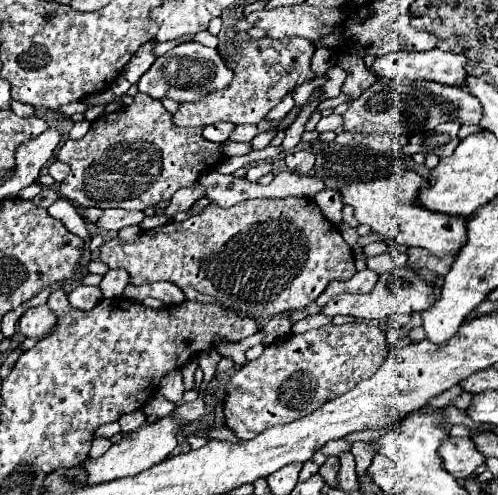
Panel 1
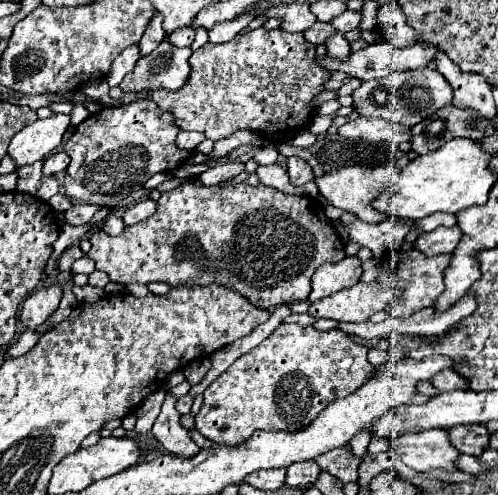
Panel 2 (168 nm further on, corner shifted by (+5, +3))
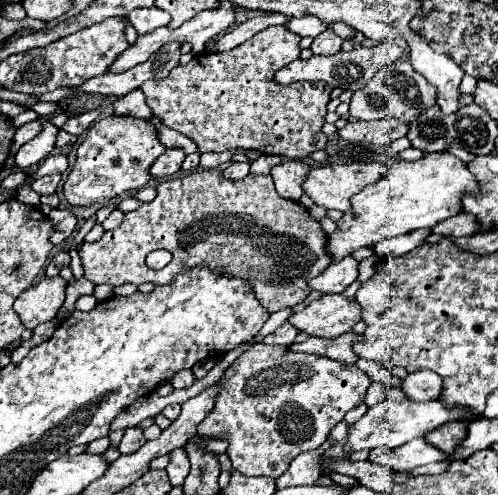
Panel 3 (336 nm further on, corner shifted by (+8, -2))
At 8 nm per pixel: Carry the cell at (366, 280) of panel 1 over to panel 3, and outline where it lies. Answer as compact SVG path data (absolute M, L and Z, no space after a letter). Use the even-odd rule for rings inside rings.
M344 257L342 261L330 263L326 271L310 281L310 287L322 293L342 293L358 277L358 261L354 257Z

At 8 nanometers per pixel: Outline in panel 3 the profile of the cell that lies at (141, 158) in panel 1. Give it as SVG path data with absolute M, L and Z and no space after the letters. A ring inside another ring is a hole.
M104 117L88 129L86 139L78 147L76 163L64 181L64 197L70 205L88 205L108 201L124 191L140 189L150 181L150 165L164 153L154 125L138 117Z

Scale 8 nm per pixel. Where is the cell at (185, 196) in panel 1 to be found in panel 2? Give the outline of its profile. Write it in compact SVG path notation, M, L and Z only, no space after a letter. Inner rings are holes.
M229 160L229 162L223 162L223 164L217 164L213 168L209 168L207 172L203 172L199 176L199 182L205 184L205 186L215 186L219 182L225 182L237 174L241 174L245 170L245 164L241 160Z

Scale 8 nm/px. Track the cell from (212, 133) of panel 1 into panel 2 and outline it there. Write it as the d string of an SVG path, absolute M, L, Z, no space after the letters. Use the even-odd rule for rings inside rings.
M179 132L177 136L177 146L185 148L185 150L195 150L199 142L205 140L205 134L199 132Z

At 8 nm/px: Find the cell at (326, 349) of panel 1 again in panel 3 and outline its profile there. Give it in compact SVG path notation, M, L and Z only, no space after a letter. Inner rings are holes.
M256 343L248 351L244 351L222 377L220 395L216 397L214 409L206 415L206 419L198 427L200 437L218 437L226 435L224 439L230 443L228 457L232 465L242 475L266 475L278 479L292 459L300 453L318 449L330 429L344 419L344 415L364 401L366 389L370 387L370 379L362 373L356 365L346 365L340 361L332 361L320 355L308 353L290 353L288 347L276 347L266 343Z

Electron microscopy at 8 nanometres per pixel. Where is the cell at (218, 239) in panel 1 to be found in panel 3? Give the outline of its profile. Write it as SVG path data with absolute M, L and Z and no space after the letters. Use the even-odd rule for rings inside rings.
M220 169L194 171L182 179L162 181L158 185L158 195L152 203L140 205L136 211L126 213L124 221L116 229L104 231L98 241L82 243L78 255L84 267L84 277L94 285L140 285L144 281L150 281L154 285L166 285L174 279L174 275L188 271L196 265L208 265L216 271L228 271L236 277L248 279L256 293L256 299L270 313L302 303L312 291L308 285L310 279L320 275L332 261L326 251L326 233L322 231L320 223L312 219L308 209L300 203L280 197L274 189L270 175L248 175L244 179L230 181L222 177ZM154 249L166 249L174 255L174 259L162 271L152 271L144 263L146 255Z

